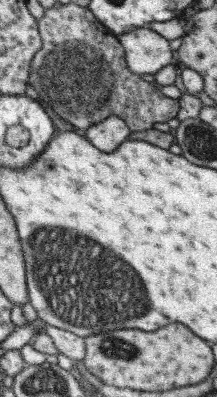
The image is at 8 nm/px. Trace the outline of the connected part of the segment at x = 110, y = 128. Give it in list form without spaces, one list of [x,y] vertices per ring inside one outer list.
[[[111,115],[84,130],[84,137],[96,149],[110,153],[126,140],[130,133],[123,119]]]

